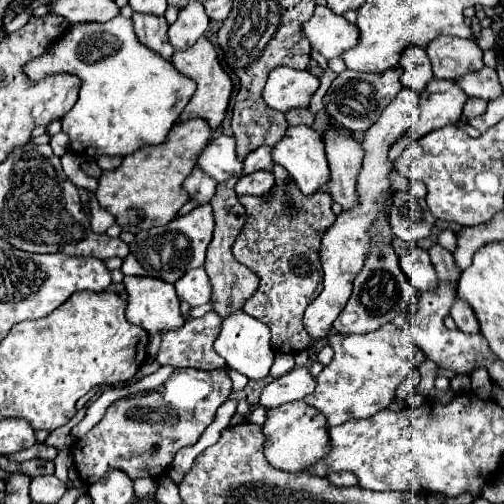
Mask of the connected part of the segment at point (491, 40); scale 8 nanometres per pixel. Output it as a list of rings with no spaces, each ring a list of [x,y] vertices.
[[[482,29],[480,37],[476,37],[474,41],[476,41],[476,45],[478,45],[482,51],[496,47],[496,35],[492,33],[492,29]]]

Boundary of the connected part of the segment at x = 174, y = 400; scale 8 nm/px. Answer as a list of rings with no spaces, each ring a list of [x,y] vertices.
[[[226,367],[212,371],[176,369],[154,391],[134,393],[114,401],[104,417],[72,447],[74,465],[86,485],[96,483],[110,469],[124,471],[132,481],[140,477],[158,479],[168,473],[168,467],[178,449],[194,445],[202,431],[214,421],[216,409],[228,399],[232,381]]]

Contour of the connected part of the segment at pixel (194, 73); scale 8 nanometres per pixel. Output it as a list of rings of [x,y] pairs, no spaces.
[[[200,37],[192,47],[184,49],[184,51],[176,51],[172,55],[172,65],[182,71],[184,75],[188,75],[190,79],[196,81],[198,89],[196,93],[192,95],[190,103],[186,105],[186,109],[182,111],[180,115],[180,121],[188,121],[188,119],[194,119],[194,117],[200,117],[200,119],[206,119],[210,123],[212,129],[218,129],[222,119],[224,119],[224,113],[228,109],[228,103],[230,103],[230,95],[232,95],[232,79],[230,75],[222,69],[220,61],[218,61],[218,53],[214,49],[214,45],[210,43],[208,37]]]

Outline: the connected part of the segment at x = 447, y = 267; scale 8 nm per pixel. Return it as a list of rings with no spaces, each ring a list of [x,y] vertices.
[[[434,243],[434,247],[429,250],[430,257],[432,257],[432,263],[436,267],[436,273],[438,273],[438,279],[440,281],[458,281],[460,277],[460,269],[456,267],[454,263],[454,257],[450,251],[446,251],[442,245]]]

